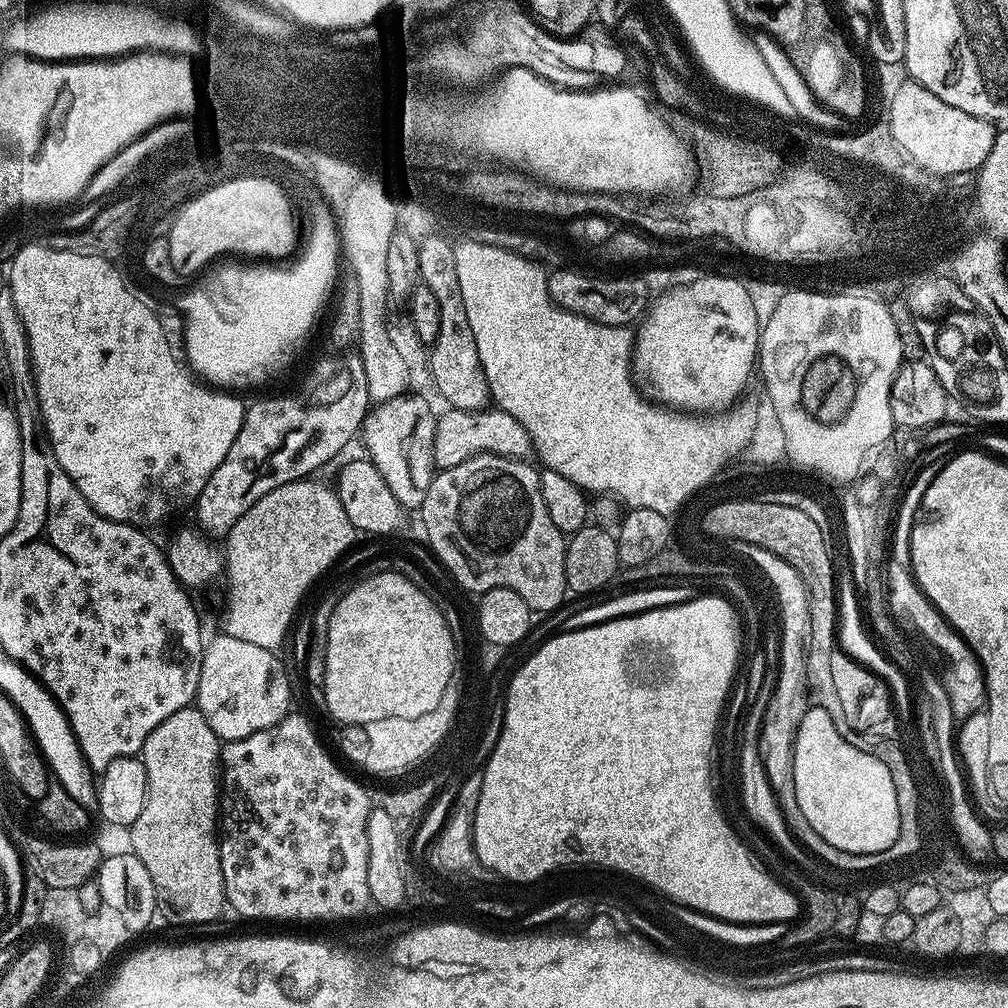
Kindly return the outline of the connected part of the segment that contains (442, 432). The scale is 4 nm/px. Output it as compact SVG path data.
M454 407L444 411L448 412L436 416L436 432L432 436L430 449L431 459L437 469L453 468L482 452L493 452L495 456L513 458L524 458L529 455L531 444L526 430L510 414L499 410L474 413Z

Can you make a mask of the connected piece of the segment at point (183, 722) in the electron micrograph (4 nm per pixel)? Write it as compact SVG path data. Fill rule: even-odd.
M189 706L163 720L150 734L150 738L146 738L142 749L148 793L146 806L142 806L138 822L134 822L130 829L130 851L142 862L142 866L146 866L146 871L155 876L173 925L219 921L222 915L217 909L226 902L218 839L218 761L221 747L222 742L214 730L210 730L199 708Z

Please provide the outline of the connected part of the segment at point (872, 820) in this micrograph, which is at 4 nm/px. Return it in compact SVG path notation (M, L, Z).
M812 712L812 716L804 716L802 720L804 725L800 728L799 743L795 748L794 775L799 788L800 804L807 812L808 819L815 824L817 832L823 832L823 836L827 836L840 848L852 851L871 851L892 843L897 826L896 802L886 764L863 747L848 748L848 744L836 736L836 728L832 728L832 720L828 720L824 712Z

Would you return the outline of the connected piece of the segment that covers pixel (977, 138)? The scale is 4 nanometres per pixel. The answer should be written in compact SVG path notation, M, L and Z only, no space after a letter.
M908 78L897 83L897 93L886 110L893 114L895 137L898 142L910 148L928 168L935 168L934 174L945 178L960 176L963 172L975 173L984 165L996 141L997 125L991 120L974 118L966 110L942 102L938 94L930 94L926 86Z

